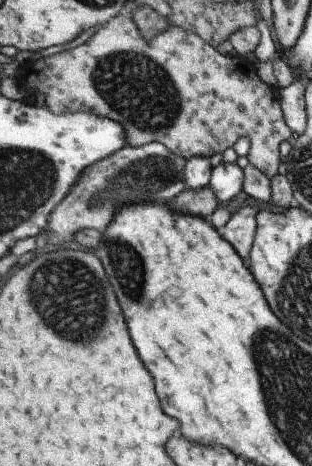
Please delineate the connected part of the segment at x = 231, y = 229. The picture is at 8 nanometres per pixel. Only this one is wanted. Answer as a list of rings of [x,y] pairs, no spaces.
[[[251,204],[240,206],[229,217],[229,220],[219,228],[220,235],[241,258],[248,256],[251,249],[257,211],[259,210],[251,206]]]

